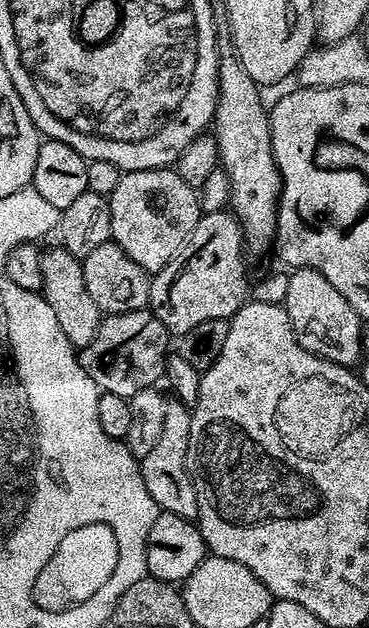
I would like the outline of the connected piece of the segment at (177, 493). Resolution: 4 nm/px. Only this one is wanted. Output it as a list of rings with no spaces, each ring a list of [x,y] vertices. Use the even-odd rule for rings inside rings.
[[[172,400],[167,407],[167,418],[161,426],[161,439],[153,446],[153,451],[145,455],[139,461],[139,470],[145,479],[145,491],[153,495],[153,503],[159,506],[160,510],[173,515],[181,515],[181,519],[195,521],[198,518],[197,491],[194,483],[191,482],[191,474],[187,472],[187,452],[189,451],[189,427],[191,426],[191,409],[182,405],[180,401]]]

